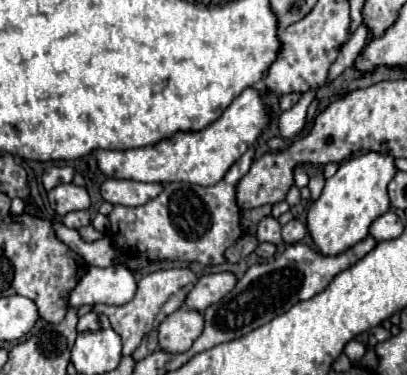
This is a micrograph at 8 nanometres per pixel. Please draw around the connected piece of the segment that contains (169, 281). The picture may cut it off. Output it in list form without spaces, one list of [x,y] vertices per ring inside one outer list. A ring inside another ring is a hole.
[[[168,268],[168,270],[154,270],[154,272],[148,272],[140,278],[138,282],[138,292],[136,296],[124,304],[124,306],[106,306],[106,304],[96,304],[94,310],[100,312],[100,314],[106,314],[114,332],[120,334],[122,338],[122,354],[124,356],[130,356],[138,344],[142,342],[144,334],[158,328],[158,324],[174,310],[178,310],[188,292],[192,290],[192,286],[198,282],[198,276],[190,270],[190,268]]]

